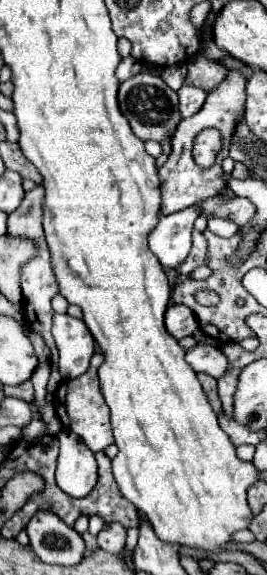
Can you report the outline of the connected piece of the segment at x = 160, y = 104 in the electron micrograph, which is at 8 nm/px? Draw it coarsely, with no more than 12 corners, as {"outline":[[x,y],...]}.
{"outline":[[160,76],[124,80],[118,104],[132,132],[162,144],[182,120]]}

